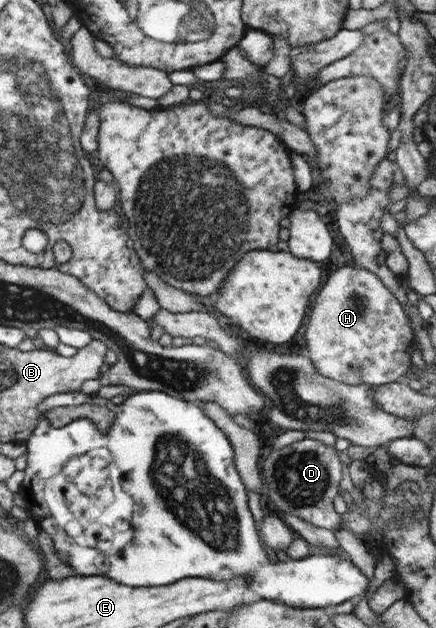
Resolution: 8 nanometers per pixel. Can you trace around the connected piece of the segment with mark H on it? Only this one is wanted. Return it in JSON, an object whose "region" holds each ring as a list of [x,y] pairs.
{"region":[[[343,266],[329,274],[311,306],[305,342],[317,372],[348,385],[383,385],[400,381],[413,350],[413,332],[406,314],[377,275],[361,266]]]}

